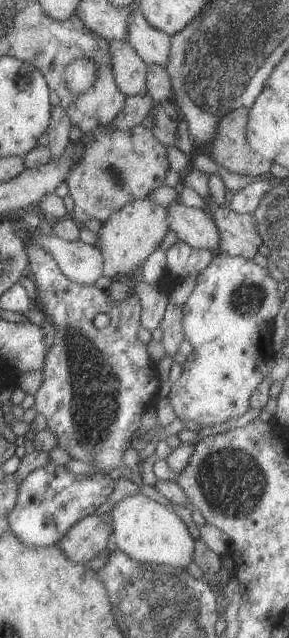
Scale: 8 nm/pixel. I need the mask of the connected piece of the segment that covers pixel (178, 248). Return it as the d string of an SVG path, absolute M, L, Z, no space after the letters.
M177 240L167 250L167 265L162 274L153 280L159 288L173 288L180 284L186 276L198 276L209 264L214 252L208 249L195 249L184 241Z

